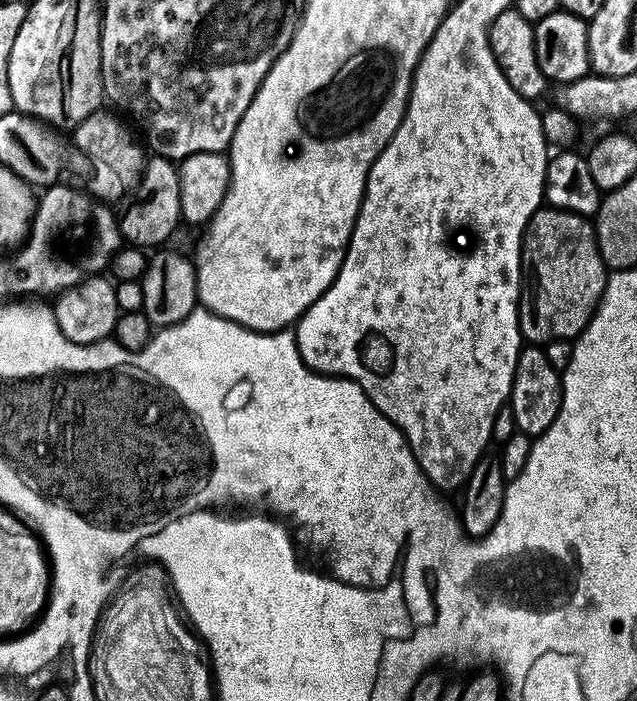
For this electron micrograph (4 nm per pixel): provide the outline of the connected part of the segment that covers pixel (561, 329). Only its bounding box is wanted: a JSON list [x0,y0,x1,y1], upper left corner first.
[520,206,610,346]

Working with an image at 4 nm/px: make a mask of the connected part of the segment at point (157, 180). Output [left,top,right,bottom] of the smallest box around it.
[118,155,182,250]

